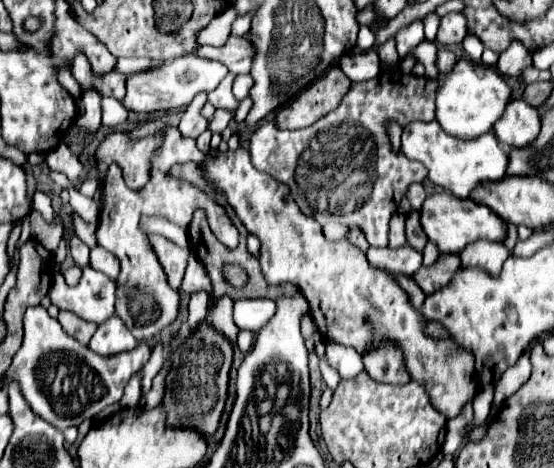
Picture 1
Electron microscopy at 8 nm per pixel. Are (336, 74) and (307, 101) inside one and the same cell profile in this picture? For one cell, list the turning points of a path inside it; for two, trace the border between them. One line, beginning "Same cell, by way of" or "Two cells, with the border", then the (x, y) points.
Same cell, by way of (318, 96)

